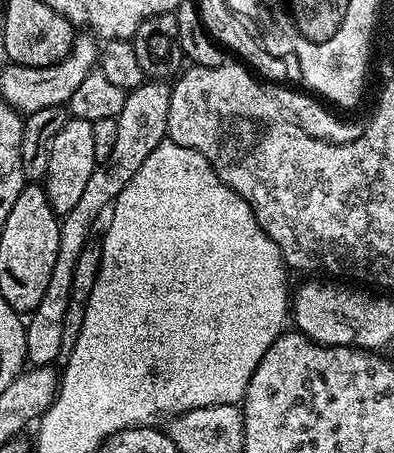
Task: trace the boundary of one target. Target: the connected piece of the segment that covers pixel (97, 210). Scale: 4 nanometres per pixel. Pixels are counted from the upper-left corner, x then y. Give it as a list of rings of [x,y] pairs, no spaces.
[[[149,78],[138,88],[126,91],[123,110],[119,110],[116,119],[115,147],[106,160],[98,163],[91,178],[87,178],[79,202],[75,202],[75,206],[71,206],[71,210],[60,217],[59,254],[55,258],[55,270],[51,270],[51,282],[47,282],[47,291],[44,292],[39,306],[35,306],[25,320],[25,359],[30,365],[47,368],[58,363],[59,346],[63,346],[63,318],[67,318],[67,302],[71,298],[71,278],[75,274],[75,262],[87,246],[88,240],[85,239],[88,238],[93,223],[100,218],[101,211],[103,216],[123,190],[123,186],[127,186],[127,182],[135,178],[147,154],[151,154],[151,150],[155,150],[155,146],[159,146],[161,141],[166,139],[167,114],[170,110],[171,88],[168,83]]]

